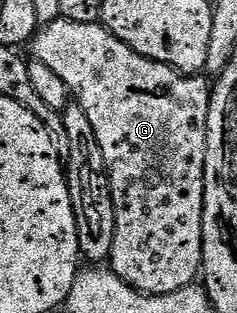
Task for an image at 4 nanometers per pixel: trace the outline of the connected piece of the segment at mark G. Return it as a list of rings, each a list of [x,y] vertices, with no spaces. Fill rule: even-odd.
[[[61,19],[39,27],[34,39],[28,45],[28,52],[33,59],[44,62],[68,86],[73,103],[79,104],[88,114],[88,122],[92,122],[92,130],[96,134],[96,142],[100,142],[102,157],[106,163],[106,176],[110,180],[110,196],[114,200],[114,245],[108,261],[109,271],[115,272],[121,280],[128,282],[141,292],[143,296],[163,296],[176,294],[176,290],[184,290],[199,279],[202,270],[202,223],[204,222],[204,158],[206,157],[206,131],[208,130],[208,110],[210,109],[210,93],[212,84],[205,75],[183,76],[172,66],[161,64],[155,60],[136,54],[120,38],[116,38],[101,23],[85,24],[75,20]]]

